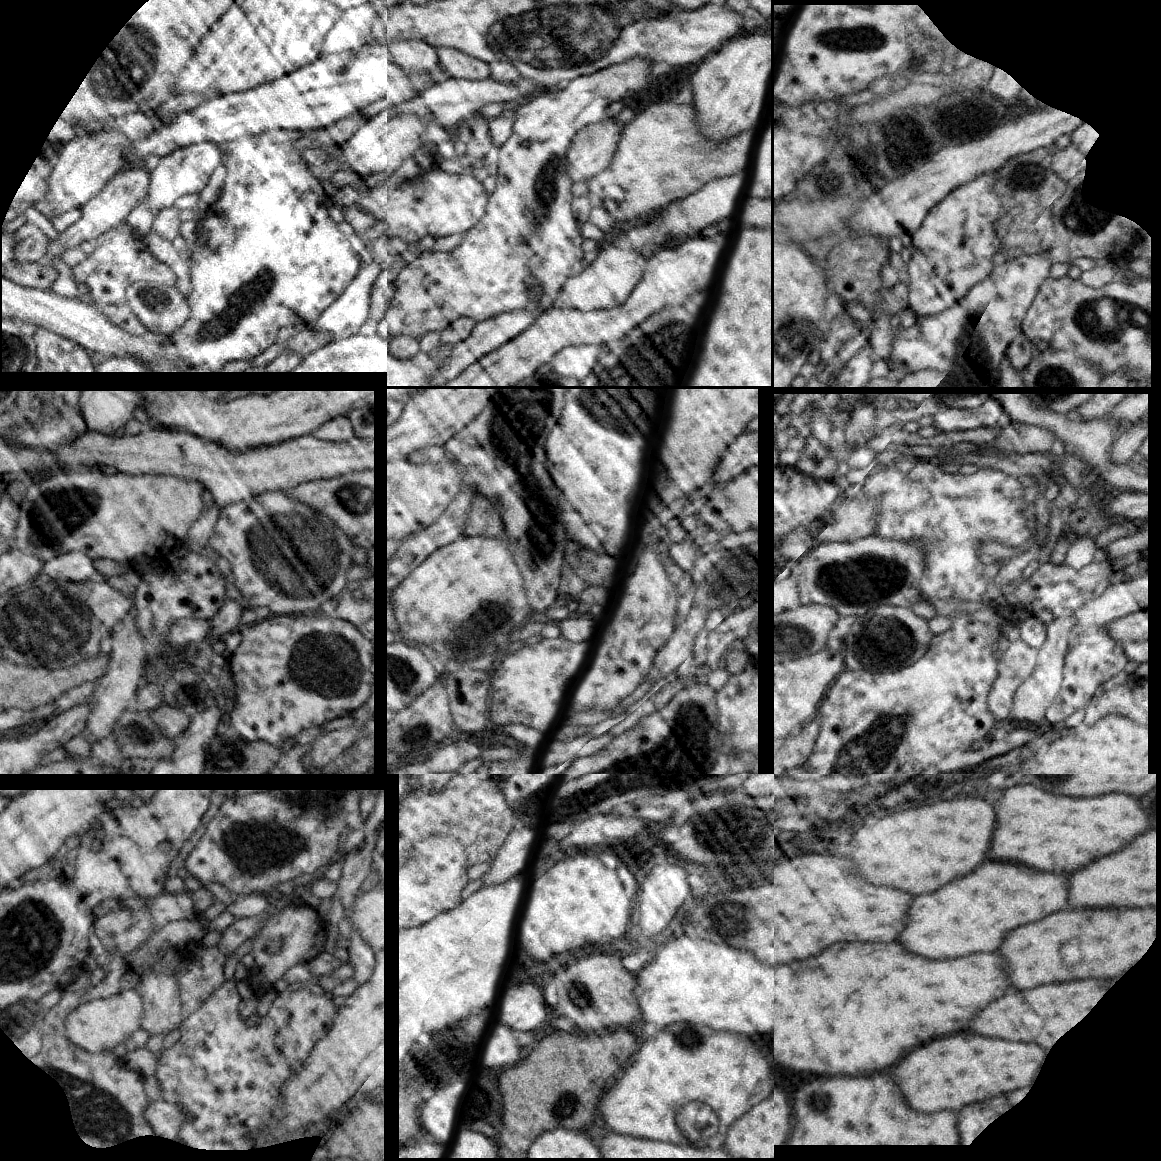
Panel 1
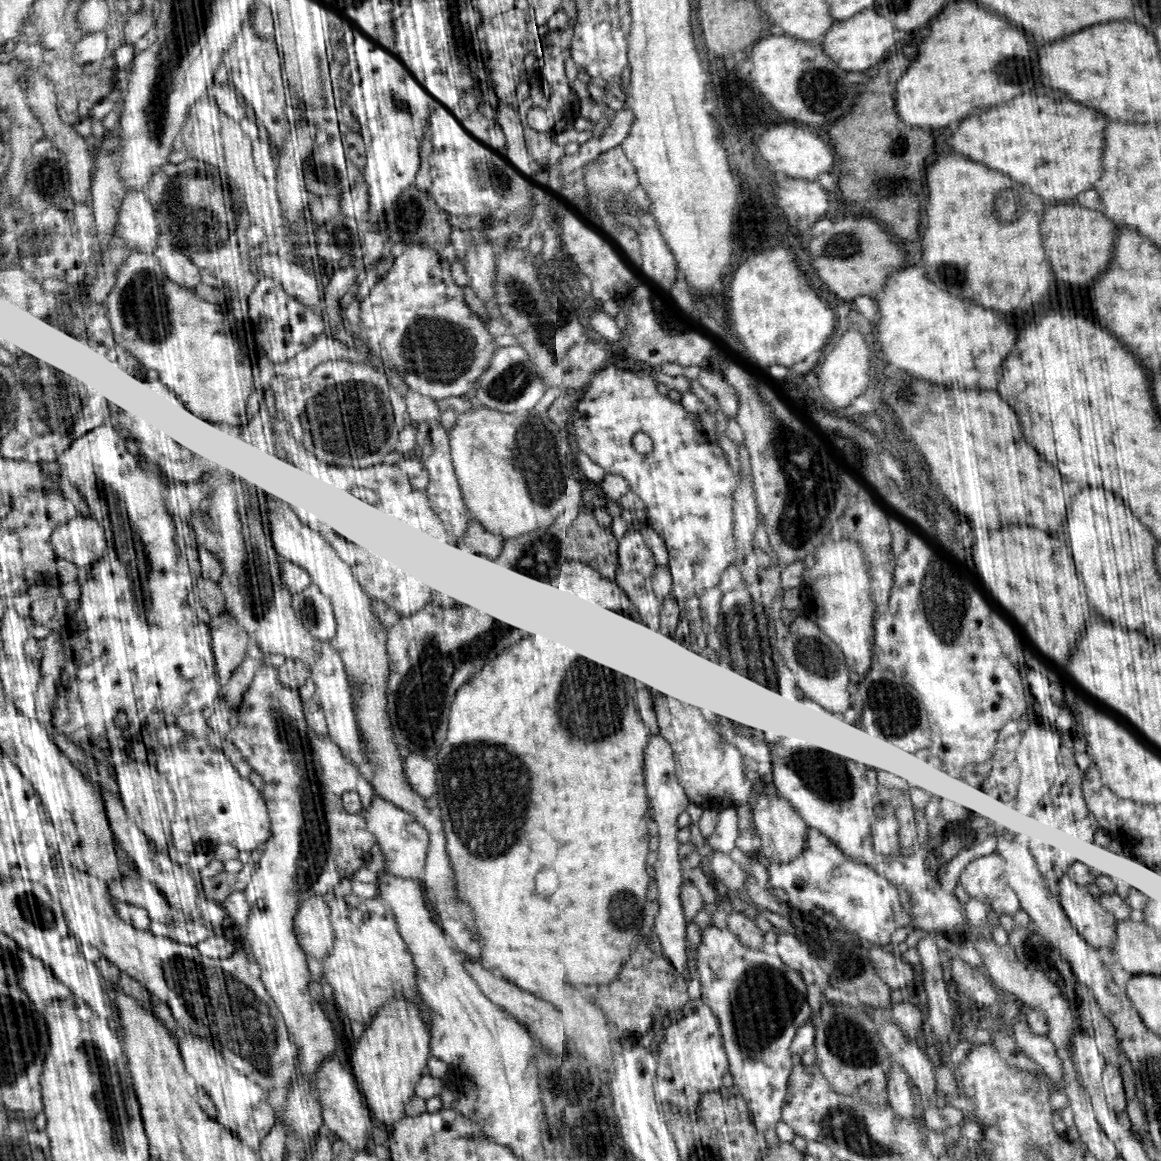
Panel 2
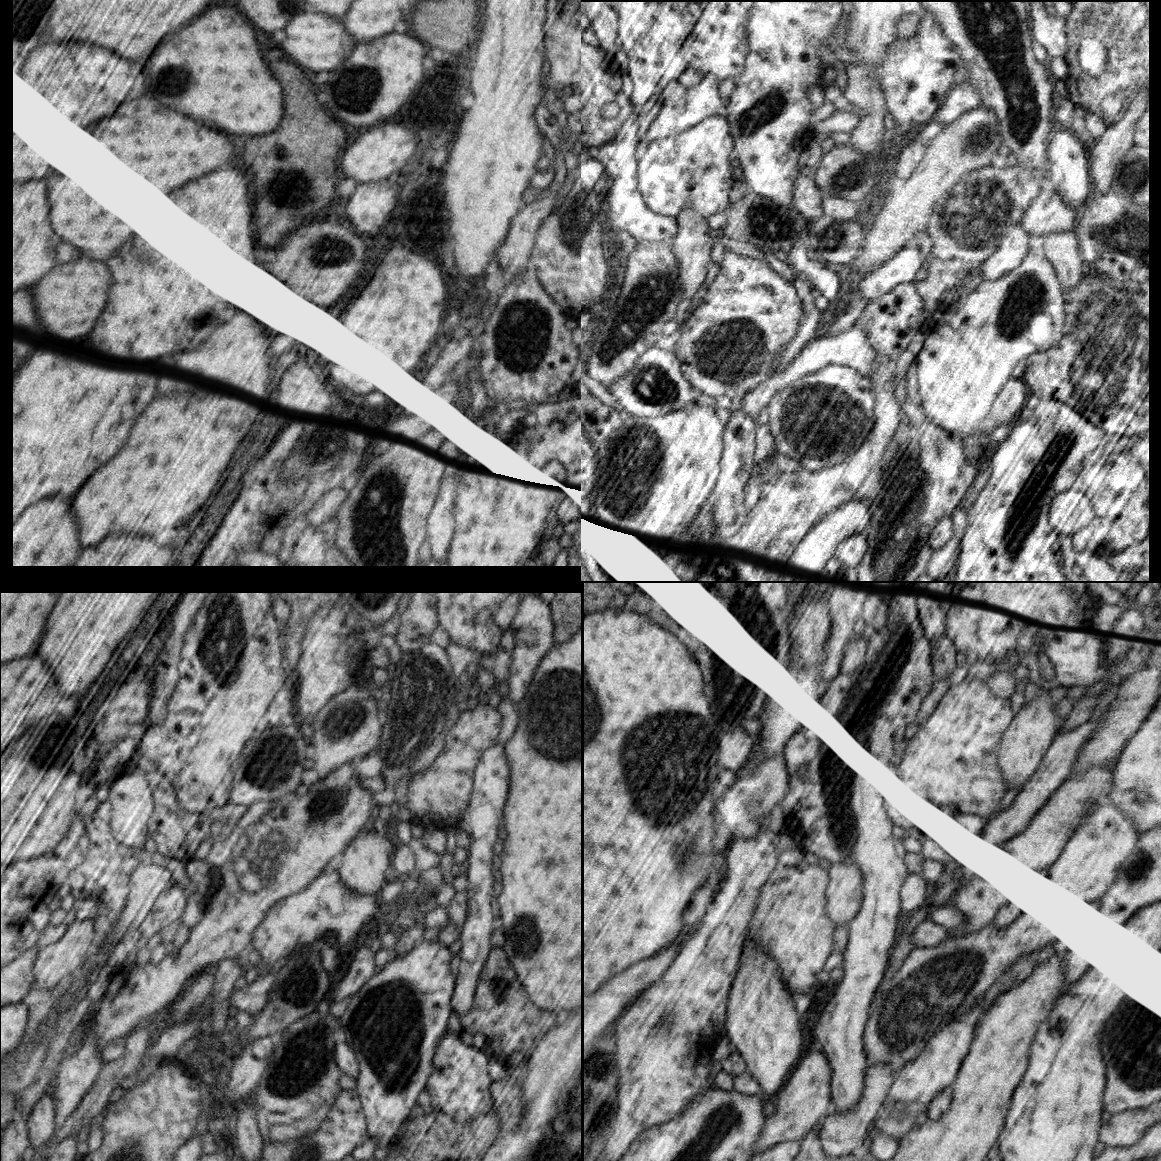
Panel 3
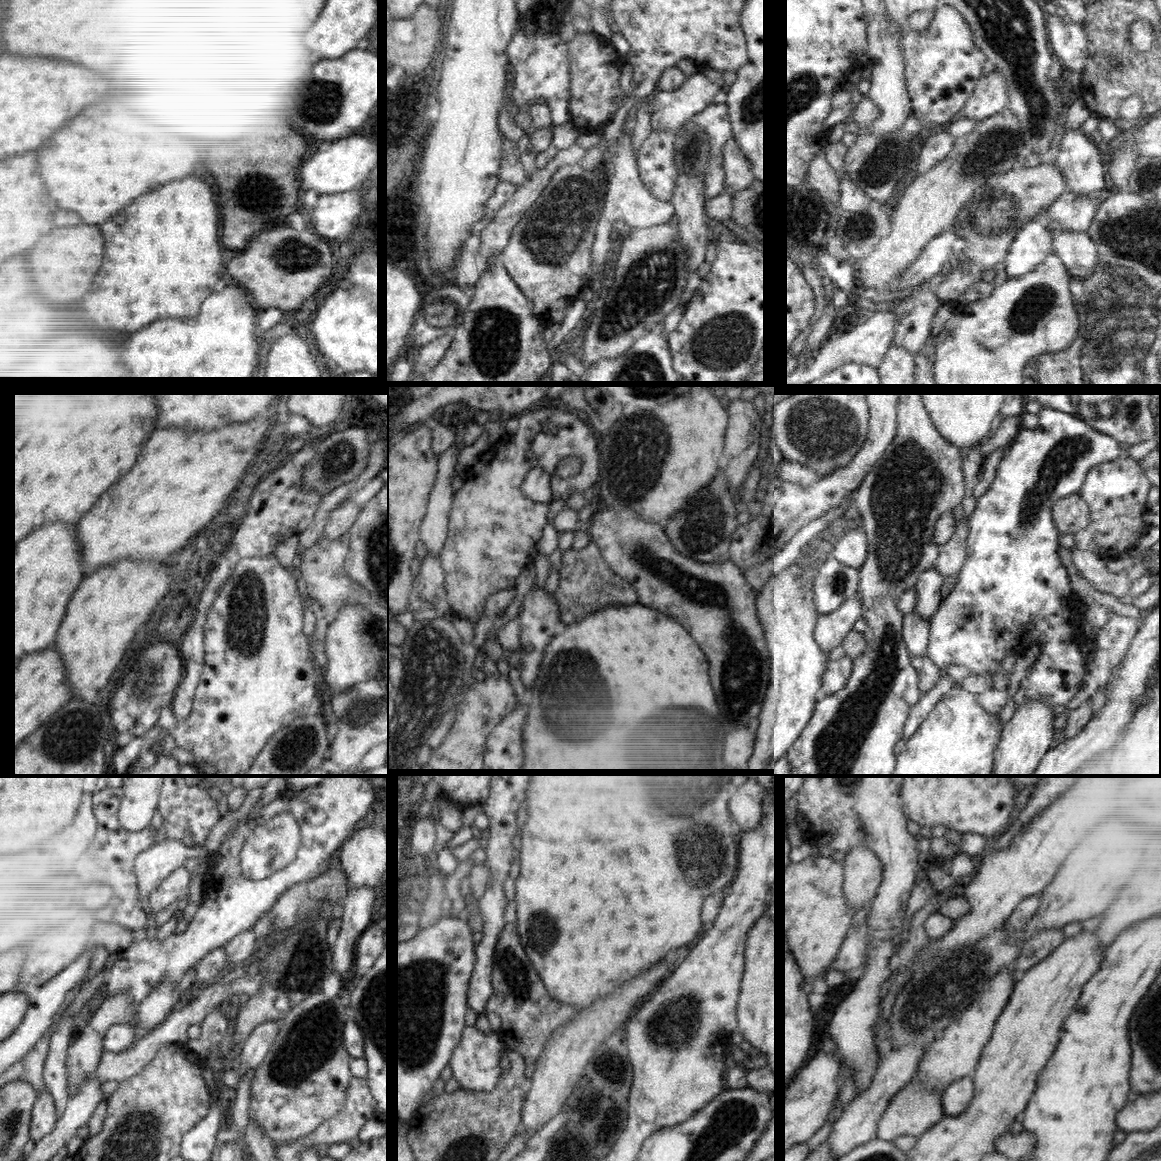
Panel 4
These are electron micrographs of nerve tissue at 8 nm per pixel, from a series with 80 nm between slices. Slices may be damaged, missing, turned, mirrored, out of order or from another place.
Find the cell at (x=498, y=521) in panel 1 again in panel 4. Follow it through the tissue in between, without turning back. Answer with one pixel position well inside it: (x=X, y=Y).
(x=700, y=532)

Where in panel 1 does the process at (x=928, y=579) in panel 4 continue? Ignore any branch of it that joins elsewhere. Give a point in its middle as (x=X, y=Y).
(x=343, y=320)

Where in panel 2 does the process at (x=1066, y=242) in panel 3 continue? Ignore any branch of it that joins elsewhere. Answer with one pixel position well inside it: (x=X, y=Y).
(x=101, y=290)

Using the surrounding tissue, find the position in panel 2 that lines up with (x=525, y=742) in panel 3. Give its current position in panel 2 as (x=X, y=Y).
(x=622, y=725)

